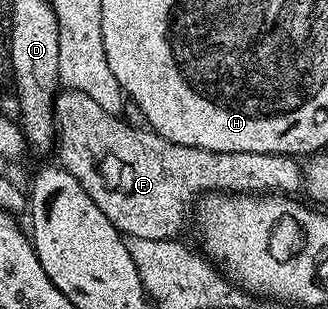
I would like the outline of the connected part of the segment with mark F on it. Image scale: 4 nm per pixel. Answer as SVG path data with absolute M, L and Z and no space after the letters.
M63 88L54 98L57 164L65 172L70 173L72 179L78 181L84 191L88 191L90 203L127 238L177 238L186 221L188 225L191 220L198 198L211 191L255 195L277 191L282 195L294 195L297 194L297 189L303 188L303 166L293 156L252 151L213 153L200 147L184 147L164 139L149 127L137 129L136 126L122 120L121 116L104 111L100 104L84 91Z

